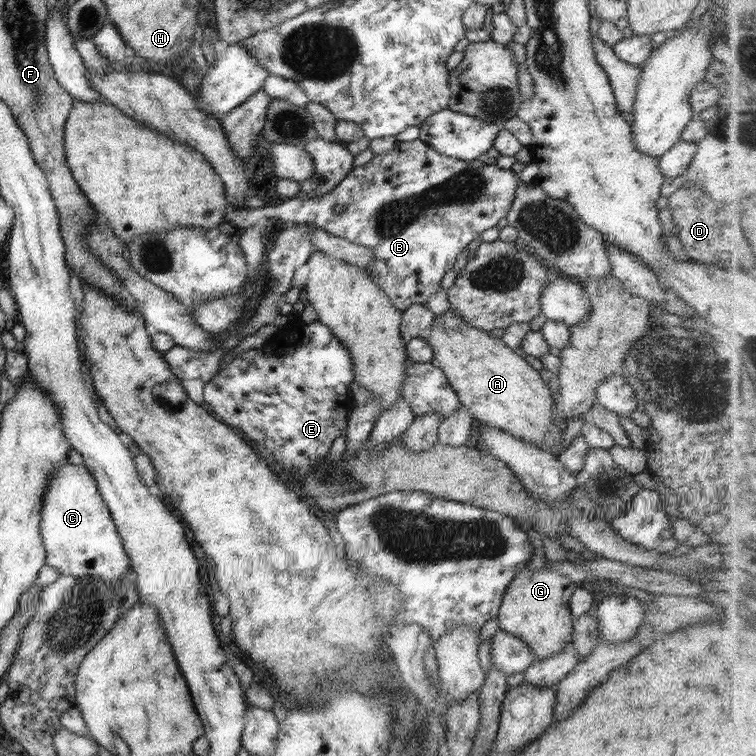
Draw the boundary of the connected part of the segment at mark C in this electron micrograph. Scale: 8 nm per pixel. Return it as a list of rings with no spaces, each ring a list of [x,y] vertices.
[[[67,462],[66,464],[59,466],[56,470],[53,470],[53,472],[51,472],[51,478],[49,478],[49,483],[46,487],[46,492],[42,499],[41,535],[46,551],[46,564],[48,564],[48,566],[52,566],[52,568],[56,568],[60,575],[70,575],[73,576],[74,579],[80,578],[80,576],[100,576],[100,578],[104,580],[104,584],[106,584],[106,586],[113,588],[113,586],[115,586],[115,584],[121,580],[123,575],[129,571],[129,568],[131,568],[129,556],[123,547],[121,536],[118,534],[109,508],[107,507],[107,504],[104,502],[104,499],[100,494],[96,479],[91,475],[91,472],[84,465],[76,465]]]

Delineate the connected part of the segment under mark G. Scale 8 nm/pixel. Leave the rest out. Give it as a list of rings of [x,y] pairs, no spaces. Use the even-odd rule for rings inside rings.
[[[541,567],[538,570],[525,568],[505,588],[499,613],[495,616],[499,628],[524,640],[524,644],[532,650],[534,660],[556,656],[573,642],[574,617],[571,615],[569,600],[580,585],[550,567]]]

